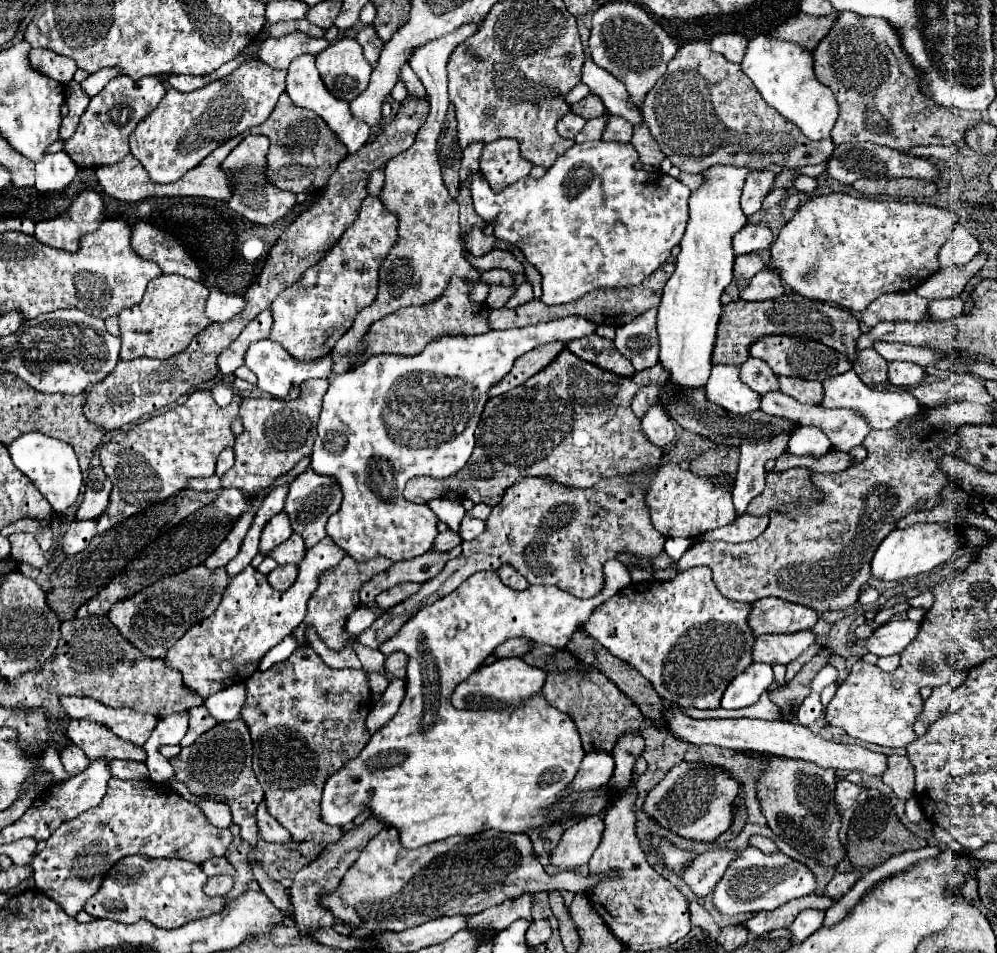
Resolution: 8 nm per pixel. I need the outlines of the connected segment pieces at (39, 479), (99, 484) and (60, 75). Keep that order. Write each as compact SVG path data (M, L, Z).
M28 432L12 440L8 444L8 452L14 466L24 472L38 486L38 490L42 490L44 498L54 510L66 510L76 502L82 486L82 472L78 468L78 456L74 454L74 448L68 442L50 438L42 432Z
M96 466L88 476L82 504L76 510L76 520L96 520L106 510L110 490L112 482L106 478L104 470Z
M30 50L28 60L34 70L38 70L40 74L44 74L60 84L68 84L72 80L74 72L78 70L74 60L60 56L56 52L50 52L50 50Z

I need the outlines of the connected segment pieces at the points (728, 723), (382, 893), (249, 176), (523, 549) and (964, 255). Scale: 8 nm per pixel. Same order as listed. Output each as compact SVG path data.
M668 706L666 710L666 720L668 720L668 730L672 736L682 738L692 744L714 744L714 746L724 746L724 748L734 748L734 750L754 750L754 752L766 752L766 754L776 754L776 756L788 756L788 758L800 758L814 762L822 768L834 768L834 770L858 770L868 776L880 778L886 774L888 768L888 756L870 752L862 746L850 746L850 744L836 744L820 738L818 734L812 734L808 728L794 724L794 722L780 722L780 720L750 720L750 718L740 718L740 720L694 720L674 706Z
M384 828L366 844L360 858L342 878L338 890L324 896L322 904L352 928L366 926L372 932L400 932L440 916L480 914L524 892L588 892L612 876L614 872L584 876L578 870L548 876L534 856L532 842L526 834L486 830L470 838L454 836L418 850L406 850L398 842L398 834Z
M256 134L256 136L246 136L224 160L222 168L230 172L232 180L236 182L236 196L234 200L228 200L228 206L232 210L236 210L236 214L240 214L242 218L246 218L252 224L262 224L262 226L270 226L276 220L280 220L294 204L296 204L296 194L294 192L284 192L278 190L276 186L270 186L264 182L264 160L266 160L266 152L268 152L270 142Z
M632 474L604 478L590 488L564 486L540 476L528 476L512 484L486 520L486 534L464 540L460 558L448 560L444 570L424 582L414 596L382 612L370 628L356 636L358 642L368 648L378 648L420 608L454 592L474 572L498 570L502 564L512 564L530 584L552 584L576 598L590 598L602 590L602 566L606 560L616 558L618 552L634 552L642 558L638 564L650 568L648 558L664 550L664 536L654 530L646 506L646 488L652 484L654 474L642 476L640 480L632 480L630 476Z
M956 226L950 240L942 246L938 260L942 268L964 266L978 254L978 250L980 250L980 242L976 240L976 236L970 236L966 234L966 230Z

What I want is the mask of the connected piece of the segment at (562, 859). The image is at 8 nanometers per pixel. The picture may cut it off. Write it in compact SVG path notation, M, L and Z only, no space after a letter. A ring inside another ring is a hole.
M592 816L570 826L562 834L560 844L550 854L552 864L560 868L582 866L584 860L590 860L592 852L596 850L598 840L602 838L602 830L604 830L604 822L600 816Z

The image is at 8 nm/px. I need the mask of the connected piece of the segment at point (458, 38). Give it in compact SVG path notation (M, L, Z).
M478 22L464 24L450 34L444 34L436 40L426 42L410 58L412 70L418 74L418 78L426 86L430 112L428 112L428 118L422 124L422 128L416 132L414 144L406 152L394 156L384 166L386 180L384 180L384 186L382 186L378 198L386 206L386 210L390 210L390 212L394 210L394 214L398 218L398 242L392 246L392 250L388 252L388 256L384 258L384 262L378 270L376 300L356 316L356 322L352 324L352 328L336 342L336 346L332 350L332 372L334 374L348 372L354 366L354 362L358 358L362 358L362 350L366 348L366 342L364 342L366 334L376 320L380 320L400 308L424 306L424 304L438 300L450 286L452 276L464 278L472 284L470 302L474 302L474 304L486 302L490 286L480 280L480 276L482 276L480 270L476 270L468 262L466 254L484 256L484 254L492 252L500 240L494 234L484 234L484 230L480 226L474 226L468 234L462 234L460 222L458 222L458 204L448 194L448 190L442 182L438 148L436 148L436 140L440 136L446 110L450 106L448 72L446 72L448 60L450 60L454 48L458 44L462 44L466 38L470 38L472 34L476 34L480 26L482 26L482 22L480 24Z

